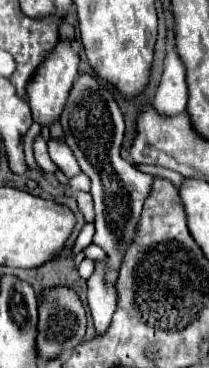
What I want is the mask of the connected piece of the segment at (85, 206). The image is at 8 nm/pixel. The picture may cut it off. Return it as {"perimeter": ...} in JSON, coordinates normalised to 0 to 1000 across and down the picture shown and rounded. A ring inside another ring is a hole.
{"perimeter":[[[378,522],[378,527],[368,527],[368,560],[378,560],[378,571],[388,571],[397,592],[407,592],[407,609],[445,603],[455,576],[445,576],[445,543],[435,543],[435,527]]]}

